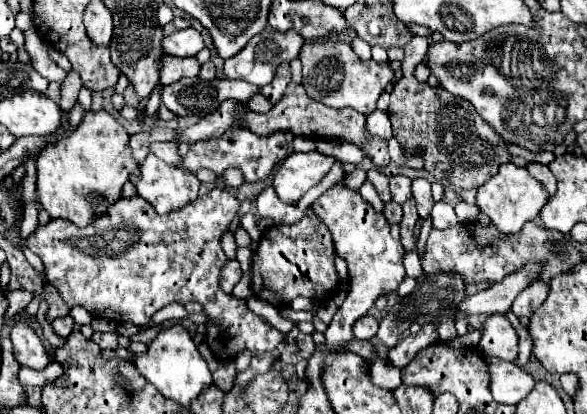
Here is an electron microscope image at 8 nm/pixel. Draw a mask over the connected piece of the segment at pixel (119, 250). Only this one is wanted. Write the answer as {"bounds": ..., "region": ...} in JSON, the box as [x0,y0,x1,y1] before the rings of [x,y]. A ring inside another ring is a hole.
{"bounds":[27,188,283,360],"region":[[[213,188],[213,192],[207,192],[207,194],[199,196],[195,202],[191,202],[191,204],[185,206],[183,210],[171,212],[169,216],[159,216],[159,214],[155,214],[151,208],[149,208],[149,212],[147,212],[147,202],[143,202],[143,198],[139,198],[139,196],[121,198],[119,202],[115,202],[113,206],[109,206],[109,210],[107,210],[105,216],[97,218],[97,220],[91,222],[91,226],[87,226],[87,228],[77,228],[73,222],[67,222],[67,220],[61,220],[61,218],[59,218],[59,220],[51,220],[47,226],[37,226],[37,230],[27,238],[27,246],[29,246],[29,250],[31,250],[33,254],[37,254],[37,256],[43,260],[45,278],[47,278],[49,284],[53,284],[53,286],[59,290],[59,294],[61,294],[61,298],[65,300],[65,304],[67,304],[69,308],[73,308],[73,306],[83,306],[93,318],[107,318],[107,320],[113,320],[113,322],[129,320],[129,322],[133,322],[135,326],[143,326],[143,324],[147,324],[147,322],[151,320],[151,316],[153,316],[157,310],[161,310],[163,306],[167,306],[167,304],[171,304],[171,302],[179,302],[179,304],[185,304],[185,302],[199,302],[199,304],[203,306],[205,316],[207,316],[207,346],[209,346],[209,350],[211,350],[213,356],[219,358],[219,360],[231,360],[231,358],[237,358],[237,354],[243,352],[243,350],[249,350],[249,352],[253,352],[253,354],[259,354],[259,352],[269,352],[269,350],[277,348],[277,346],[283,342],[283,334],[281,334],[279,330],[275,330],[271,324],[263,322],[257,314],[253,314],[253,312],[247,308],[245,300],[239,300],[239,298],[233,298],[231,294],[225,294],[225,292],[221,290],[221,286],[219,286],[219,274],[221,274],[221,268],[223,268],[225,262],[227,262],[227,256],[225,256],[225,252],[221,250],[221,234],[229,228],[229,224],[233,222],[237,210],[239,210],[239,200],[237,200],[233,194],[229,194],[227,190],[219,190],[219,188]]]}

